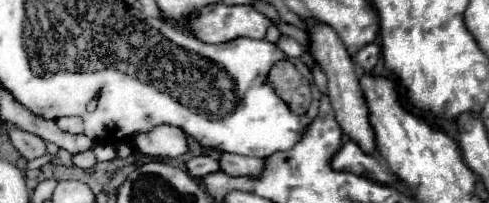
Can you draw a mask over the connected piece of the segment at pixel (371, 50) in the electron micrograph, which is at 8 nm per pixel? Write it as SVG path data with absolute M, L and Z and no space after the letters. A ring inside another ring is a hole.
M371 42L371 44L365 44L365 46L357 52L355 62L361 66L363 72L371 72L373 66L377 64L379 56L381 56L381 48L379 48L375 42Z

